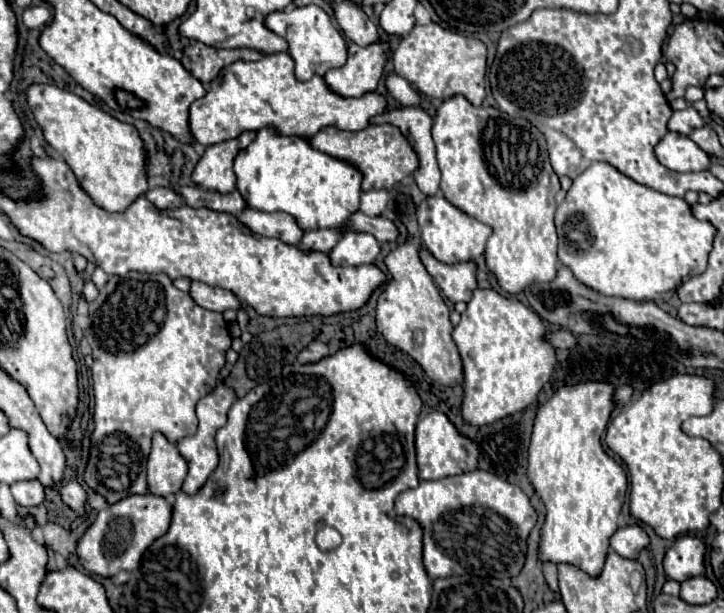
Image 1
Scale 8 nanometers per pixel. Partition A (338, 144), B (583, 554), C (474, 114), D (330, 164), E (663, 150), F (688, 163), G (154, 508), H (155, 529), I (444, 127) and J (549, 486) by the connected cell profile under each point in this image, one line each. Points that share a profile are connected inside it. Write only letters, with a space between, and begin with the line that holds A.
A
B J
C I
D
E F
G H

